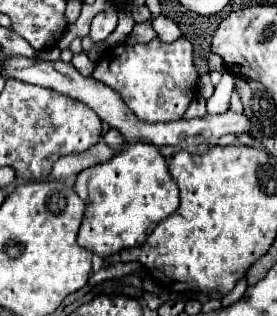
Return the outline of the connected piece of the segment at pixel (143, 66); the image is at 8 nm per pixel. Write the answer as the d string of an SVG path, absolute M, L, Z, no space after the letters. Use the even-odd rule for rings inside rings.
M184 35L172 43L164 43L154 37L148 43L122 43L110 47L100 55L92 77L112 87L130 107L130 111L138 119L148 123L180 119L192 99L198 97L198 71L194 65L194 47Z

